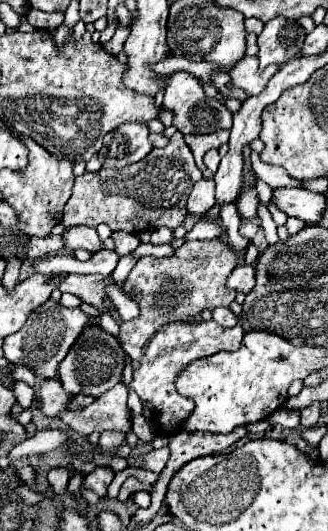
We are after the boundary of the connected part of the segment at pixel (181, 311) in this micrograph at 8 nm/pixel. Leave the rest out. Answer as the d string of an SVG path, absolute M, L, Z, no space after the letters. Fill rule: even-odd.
M221 239L187 241L173 257L141 257L125 281L127 287L139 287L139 291L143 291L143 295L139 295L141 315L121 325L119 341L125 353L131 359L139 359L145 343L159 327L179 319L197 319L203 309L229 307L235 301L235 291L225 283L235 267L237 253L229 249L227 243L221 243Z

